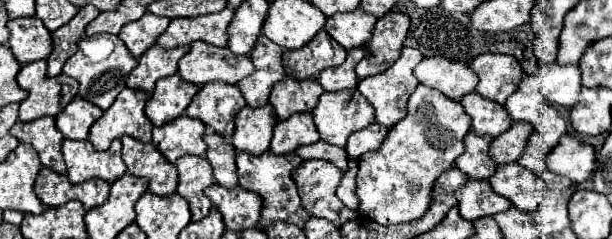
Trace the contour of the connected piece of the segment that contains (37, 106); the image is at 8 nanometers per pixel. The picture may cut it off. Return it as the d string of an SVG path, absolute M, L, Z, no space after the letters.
M46 62L22 66L16 80L18 86L28 92L28 98L20 102L20 122L32 122L40 116L56 116L78 92L78 82L74 82L74 78L66 74L50 78L46 74Z

